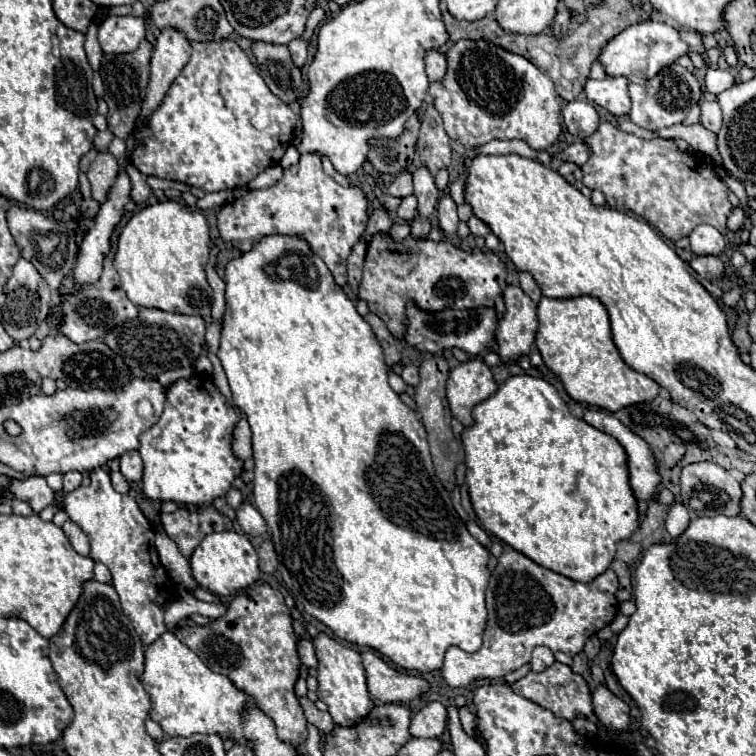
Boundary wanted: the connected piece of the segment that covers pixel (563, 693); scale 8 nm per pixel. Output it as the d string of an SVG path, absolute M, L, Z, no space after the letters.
M558 661L542 673L530 671L526 677L516 681L512 685L512 689L514 689L514 693L518 693L518 695L534 701L536 705L552 711L556 717L562 717L568 721L572 721L576 717L592 717L594 707L592 707L592 695L590 695L588 683L584 681L582 675L574 673L568 665L562 665Z

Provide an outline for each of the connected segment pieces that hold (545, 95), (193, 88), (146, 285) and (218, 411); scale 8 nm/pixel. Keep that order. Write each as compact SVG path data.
M458 41L450 53L448 71L442 81L430 83L428 93L434 97L434 105L444 119L444 129L450 139L466 145L480 147L492 139L522 139L532 149L548 149L552 147L562 133L562 113L558 93L554 91L554 83L546 77L538 67L534 67L526 57L508 53L486 41Z
M194 41L192 57L182 69L182 75L176 77L164 103L158 107L158 111L154 111L146 129L138 133L144 145L132 153L130 161L144 175L182 181L190 187L200 187L206 193L244 187L258 173L280 163L290 145L294 127L296 115L292 109L270 93L264 79L258 75L256 67L236 41Z
M164 201L164 203L148 205L136 215L132 215L132 219L126 223L126 227L118 237L114 267L120 275L122 289L126 291L128 299L134 305L208 317L212 309L212 289L204 275L204 267L208 263L208 249L210 249L210 231L208 231L206 217L200 211L190 213L186 205L178 201Z
M194 373L194 377L180 379L172 383L166 391L166 407L156 425L140 435L140 457L144 461L142 491L150 499L172 501L178 505L212 505L216 497L224 497L232 487L234 477L240 476L244 463L234 459L230 451L232 429L238 421L238 413L224 401L224 395L212 383L212 377L206 373Z

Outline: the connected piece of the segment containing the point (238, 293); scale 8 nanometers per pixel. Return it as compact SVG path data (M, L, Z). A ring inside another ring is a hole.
M270 235L270 237L264 237L260 243L254 245L252 251L248 253L242 253L238 259L232 259L226 267L226 313L224 313L224 329L222 329L222 339L220 339L220 349L218 349L218 357L222 361L222 367L226 371L226 377L228 377L228 383L230 383L230 389L232 389L232 397L234 397L234 403L240 407L240 411L246 415L248 423L250 423L250 429L252 429L252 451L254 451L254 505L256 509L262 513L262 517L266 519L268 527L270 527L270 533L272 533L272 541L274 541L274 547L276 547L276 553L278 553L278 571L286 583L286 587L292 591L294 599L304 607L306 613L310 613L312 617L316 617L318 621L322 621L324 625L328 625L336 637L344 639L344 641L350 641L350 643L356 643L356 645L368 645L370 649L376 649L378 653L382 653L384 657L388 657L390 661L394 661L398 667L406 669L406 671L418 671L418 673L432 673L432 671L438 671L442 669L442 663L444 663L444 653L450 645L454 647L460 647L462 651L468 651L468 653L474 653L482 647L482 633L484 633L484 627L486 627L487 621L487 609L484 605L484 591L486 591L486 585L488 585L488 579L490 579L490 573L488 573L488 549L482 547L466 529L464 521L458 517L458 513L454 511L452 507L452 501L450 501L450 495L446 491L446 487L440 483L440 479L436 477L434 473L434 467L432 467L432 459L430 459L430 451L428 451L428 441L426 441L426 431L424 431L424 425L422 421L418 419L416 411L412 411L410 407L406 407L398 393L394 393L388 385L388 367L384 363L384 357L382 357L382 347L378 345L370 325L360 317L360 313L356 311L356 307L352 305L352 301L346 297L346 293L334 283L334 277L332 273L328 271L328 267L324 265L324 261L320 257L316 257L312 253L312 249L308 247L306 241L302 239L296 239L296 237L282 237L282 235Z

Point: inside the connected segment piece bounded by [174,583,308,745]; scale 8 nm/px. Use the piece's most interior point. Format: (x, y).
(254, 644)

